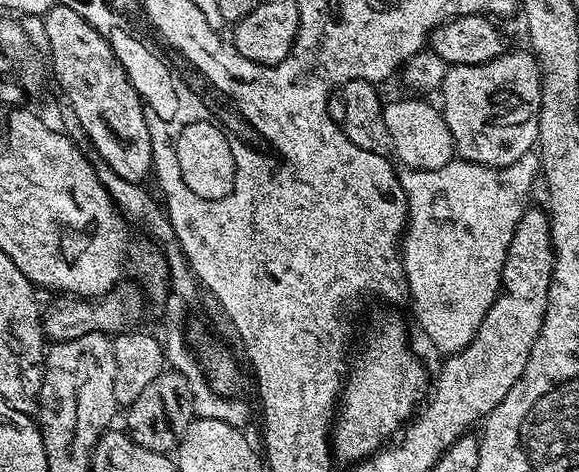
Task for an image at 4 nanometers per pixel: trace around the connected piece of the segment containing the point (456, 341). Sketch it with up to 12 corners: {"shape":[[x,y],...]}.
{"shape":[[404,170],[409,304],[442,353],[499,296],[540,174]]}

